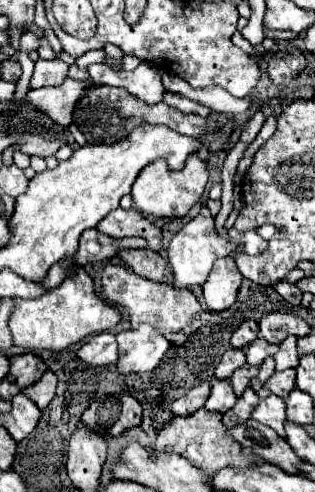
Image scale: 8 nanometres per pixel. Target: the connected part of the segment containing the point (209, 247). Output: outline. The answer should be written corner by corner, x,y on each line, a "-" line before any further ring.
202,207
202,211
188,223
184,225
170,241
168,249
166,249
166,261
168,267
172,271
172,279
174,279
174,287
192,287
192,285
202,285
212,269
212,263
218,257
226,257
230,253
236,251
236,243
224,239
222,235
216,233
214,229
214,217
210,215
210,211
206,207

